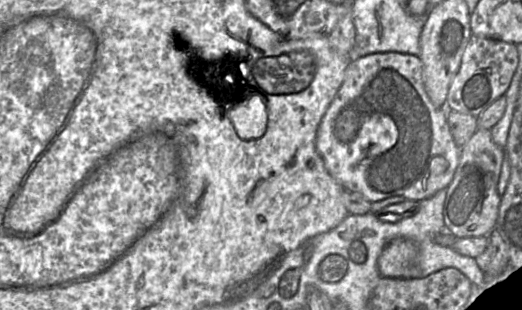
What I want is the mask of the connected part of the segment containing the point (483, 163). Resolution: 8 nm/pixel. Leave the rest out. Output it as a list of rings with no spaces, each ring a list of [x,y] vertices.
[[[477,129],[461,148],[459,165],[447,187],[443,210],[445,225],[455,237],[487,236],[496,227],[501,202],[498,182],[504,153],[505,150],[493,141],[488,129]]]

